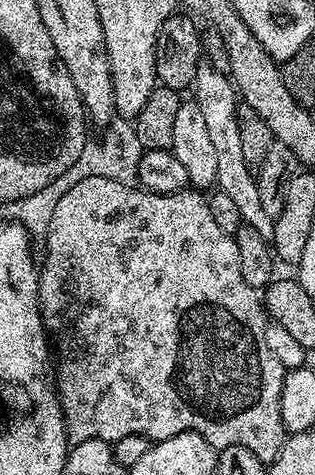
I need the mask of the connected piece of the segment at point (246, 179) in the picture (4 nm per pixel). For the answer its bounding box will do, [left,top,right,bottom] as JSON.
[193,62,275,238]

